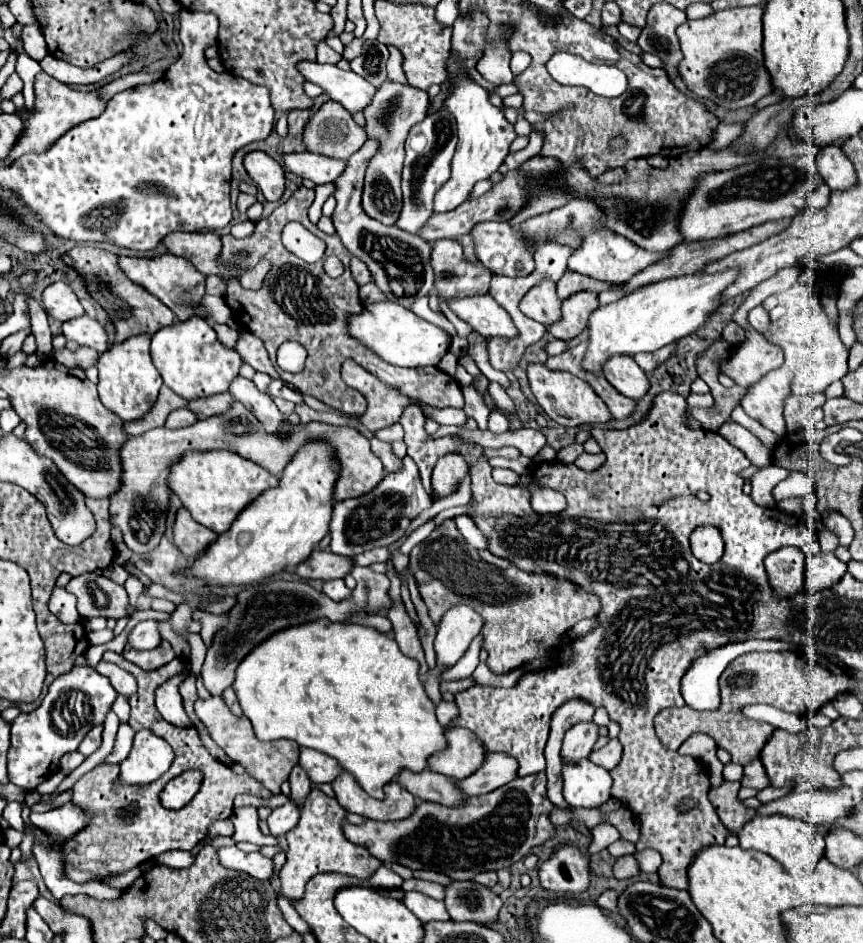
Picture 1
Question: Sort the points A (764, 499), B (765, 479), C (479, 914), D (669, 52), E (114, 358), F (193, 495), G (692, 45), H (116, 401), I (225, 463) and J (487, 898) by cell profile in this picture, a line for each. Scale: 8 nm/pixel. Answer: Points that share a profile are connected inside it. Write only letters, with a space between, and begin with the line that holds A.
A B
C J
D
E H
F I
G

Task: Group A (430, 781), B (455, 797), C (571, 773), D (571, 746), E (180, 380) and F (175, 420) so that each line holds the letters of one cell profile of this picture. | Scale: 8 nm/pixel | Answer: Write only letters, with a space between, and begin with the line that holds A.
A B
C
D
E
F

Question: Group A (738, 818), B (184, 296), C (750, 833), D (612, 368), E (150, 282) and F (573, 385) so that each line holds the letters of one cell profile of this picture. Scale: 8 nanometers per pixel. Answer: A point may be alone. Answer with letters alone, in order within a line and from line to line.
A
B E
C
D
F

